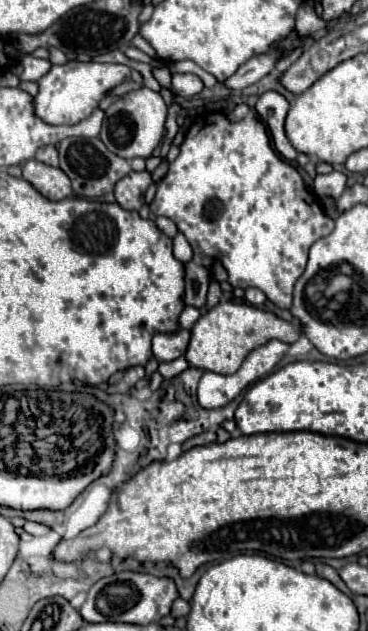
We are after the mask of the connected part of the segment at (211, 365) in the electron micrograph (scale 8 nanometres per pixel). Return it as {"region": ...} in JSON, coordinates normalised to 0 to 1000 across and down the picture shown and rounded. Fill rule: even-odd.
{"region":[[[609,477],[565,490],[560,496],[549,496],[543,506],[516,518],[516,544],[511,544],[500,566],[522,582],[538,582],[549,588],[625,594],[625,591],[641,591],[663,566],[690,550],[707,550],[717,540],[761,537],[772,544],[799,544],[810,534],[815,534],[815,521],[755,506],[745,496],[707,493],[679,483]]]}

